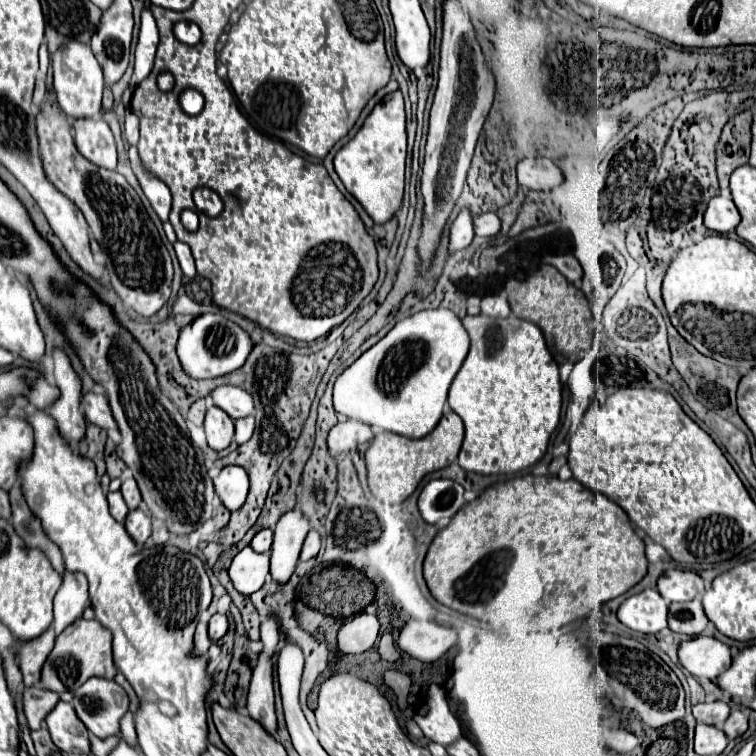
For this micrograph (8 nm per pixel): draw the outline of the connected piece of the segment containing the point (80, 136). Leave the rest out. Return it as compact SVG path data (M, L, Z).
M74 120L74 140L86 160L108 170L116 168L116 144L104 120Z

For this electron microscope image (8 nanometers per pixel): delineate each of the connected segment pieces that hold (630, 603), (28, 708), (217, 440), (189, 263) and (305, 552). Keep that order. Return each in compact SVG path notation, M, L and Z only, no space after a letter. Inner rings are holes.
M654 588L626 598L618 608L618 620L634 632L656 634L666 628L668 606Z
M30 686L30 688L24 688L22 700L24 700L24 714L26 714L30 730L38 730L40 724L42 724L42 720L58 704L60 696L56 692L46 690L46 688Z
M216 406L208 408L204 428L206 428L208 446L212 450L226 450L234 440L234 420Z
M176 242L176 244L174 244L174 250L176 250L176 256L178 256L178 260L180 260L182 272L184 272L188 278L194 278L194 276L196 276L196 268L194 268L194 258L192 258L190 246L184 244L184 242Z
M310 530L306 540L304 540L304 546L302 546L302 554L300 554L300 560L306 562L310 558L314 558L320 550L320 534L316 530Z

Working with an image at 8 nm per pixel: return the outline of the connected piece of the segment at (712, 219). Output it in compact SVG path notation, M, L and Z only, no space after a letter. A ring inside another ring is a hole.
M714 196L704 212L704 226L714 232L728 232L734 230L740 222L740 212L734 206L732 198Z

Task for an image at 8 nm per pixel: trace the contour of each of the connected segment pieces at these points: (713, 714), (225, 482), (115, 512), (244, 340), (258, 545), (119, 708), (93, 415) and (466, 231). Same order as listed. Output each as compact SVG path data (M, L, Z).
M718 700L716 702L702 702L702 704L696 704L692 708L692 712L698 722L720 728L730 714L730 706L726 702L718 702Z
M238 466L222 468L222 472L214 478L214 488L230 512L238 510L244 504L246 494L248 494L246 470Z
M108 492L108 502L110 502L110 512L112 516L120 516L118 520L124 520L126 514L128 514L128 508L122 500L122 494L120 492Z
M220 314L198 316L180 330L178 338L178 358L186 374L192 378L216 378L234 372L246 362L250 350L252 350L252 340L248 338L248 334L232 320Z
M262 528L250 542L254 552L268 552L272 546L272 530L270 528Z
M90 678L76 692L72 706L86 728L98 738L118 734L118 722L128 710L128 696L114 680Z
M94 392L82 394L82 410L92 424L100 428L116 428L116 422L112 418L110 406L104 394L94 394Z
M462 210L458 218L450 224L450 242L448 242L448 254L456 254L462 248L466 248L474 238L472 230L472 214L468 210Z

